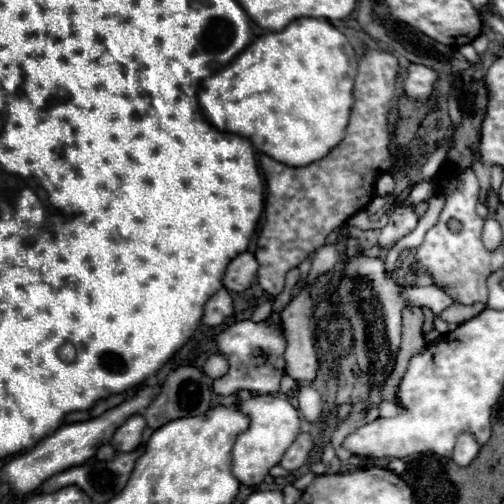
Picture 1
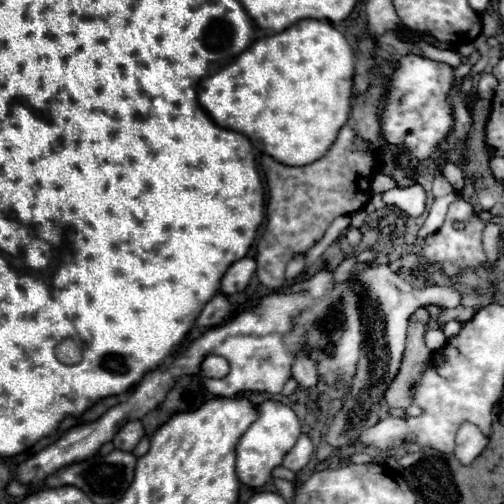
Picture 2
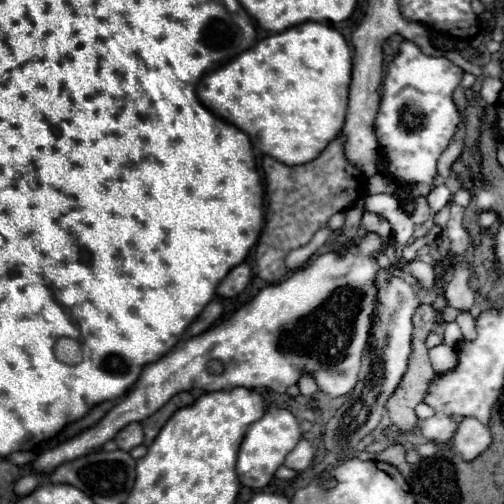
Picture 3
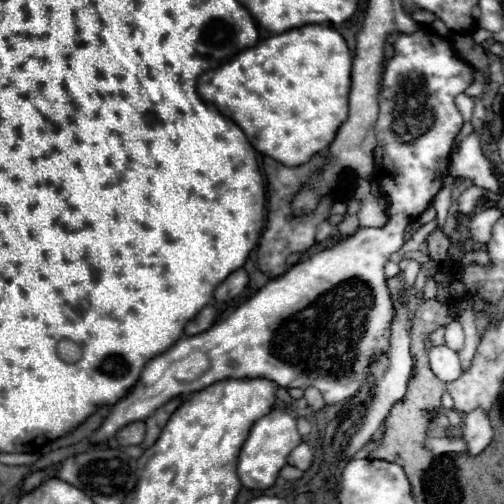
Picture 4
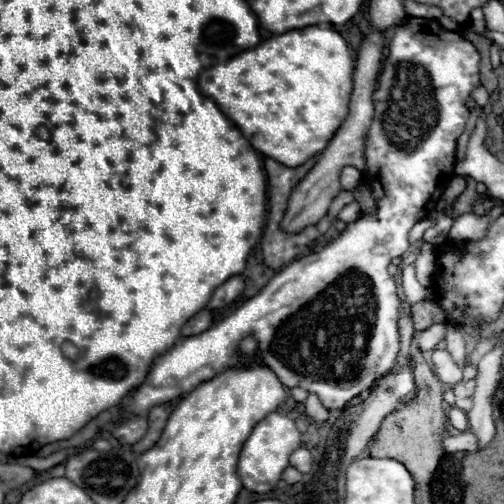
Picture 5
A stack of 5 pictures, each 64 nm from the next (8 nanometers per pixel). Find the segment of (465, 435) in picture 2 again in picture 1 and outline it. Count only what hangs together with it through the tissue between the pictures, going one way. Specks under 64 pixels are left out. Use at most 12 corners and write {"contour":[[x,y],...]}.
{"contour":[[460,434],[452,460],[468,466],[480,446],[472,434]]}

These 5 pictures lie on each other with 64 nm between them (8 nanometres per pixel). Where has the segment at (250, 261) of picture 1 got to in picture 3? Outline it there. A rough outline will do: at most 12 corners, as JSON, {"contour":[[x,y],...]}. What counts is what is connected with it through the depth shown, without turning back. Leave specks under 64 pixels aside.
{"contour":[[250,264],[234,266],[218,286],[220,298],[232,298],[246,288]]}

